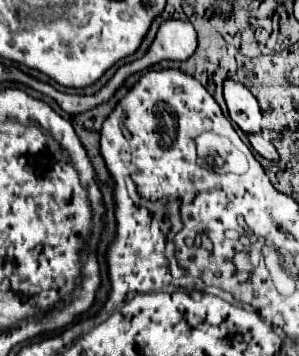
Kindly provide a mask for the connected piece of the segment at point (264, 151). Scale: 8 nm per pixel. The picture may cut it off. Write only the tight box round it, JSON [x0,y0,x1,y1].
[248,134,280,162]

